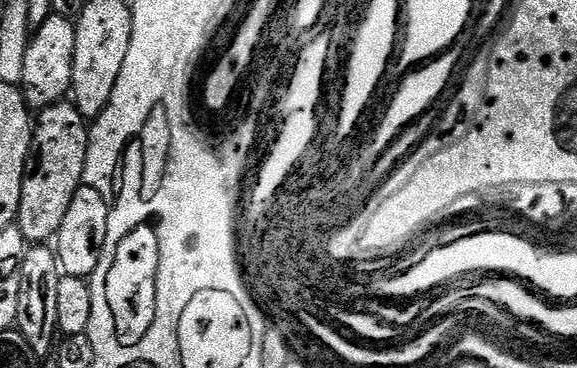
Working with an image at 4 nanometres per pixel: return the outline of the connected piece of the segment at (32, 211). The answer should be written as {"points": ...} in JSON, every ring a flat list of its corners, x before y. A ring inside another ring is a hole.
{"points":[[71,102,50,104,38,113,34,121,31,154,27,157,27,171,23,173,17,217,17,227,32,245,42,244,59,235,69,202,73,202,73,194,77,194,83,184,88,131,88,121]]}

